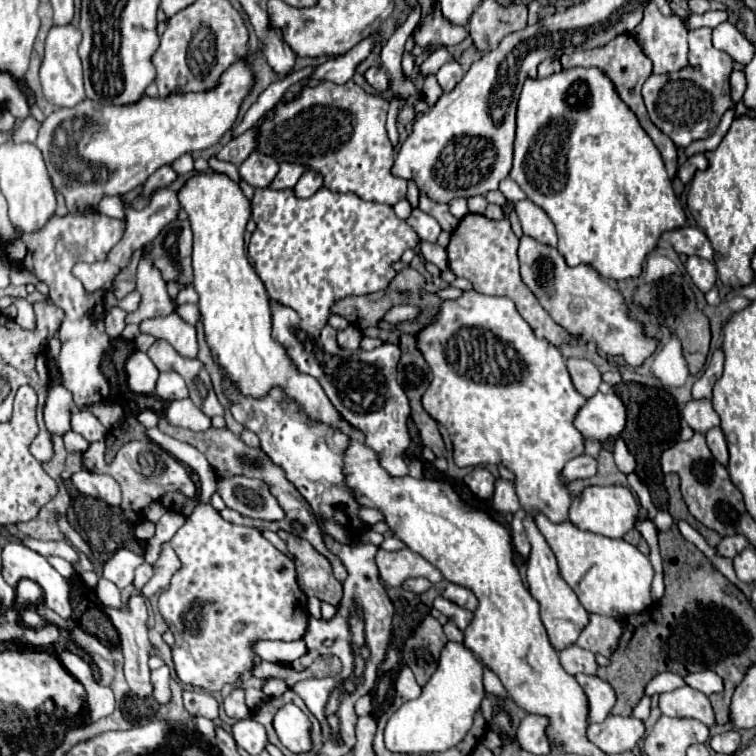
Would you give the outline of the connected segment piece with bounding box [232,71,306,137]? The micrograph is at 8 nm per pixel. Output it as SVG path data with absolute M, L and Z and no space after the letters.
M298 71L298 73L292 73L292 75L286 75L284 79L278 79L278 81L270 83L270 85L260 93L260 97L256 99L256 103L252 103L252 107L246 111L242 123L232 129L232 137L238 137L238 135L242 135L244 131L248 131L250 127L254 127L254 125L258 123L258 119L260 119L262 115L266 115L266 113L284 97L284 93L288 91L288 87L292 87L294 83L298 83L298 81L304 79L304 77L306 77L306 71Z

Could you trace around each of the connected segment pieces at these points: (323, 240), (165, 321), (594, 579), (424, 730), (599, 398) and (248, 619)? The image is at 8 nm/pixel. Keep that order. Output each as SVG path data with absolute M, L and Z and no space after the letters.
M326 187L318 189L318 191L316 191L312 197L308 197L308 199L298 199L298 197L294 197L294 193L292 193L290 189L286 189L286 191L256 189L254 199L252 199L252 219L256 221L256 231L254 231L252 237L250 237L248 255L250 255L252 263L254 263L256 275L258 275L258 277L264 281L264 285L266 285L266 291L268 291L268 295L270 295L270 301L294 309L302 319L306 319L310 325L314 325L314 327L318 327L318 329L322 329L322 327L328 323L328 319L330 319L330 315L332 315L330 309L332 309L332 305L334 305L336 301L340 301L340 299L344 299L344 297L348 297L348 295L368 295L368 293L384 291L384 289L390 285L390 281L394 279L394 275L396 275L392 263L400 261L400 255L402 255L406 249L414 249L416 243L418 243L416 231L414 231L406 221L398 219L396 213L394 213L394 209L392 209L390 205L362 201L362 199L356 197L354 193L332 193L332 191L328 191Z
M170 283L168 285L168 295L174 303L174 311L168 317L156 317L156 319L146 319L140 323L140 331L154 335L156 339L166 339L182 357L194 359L198 353L198 343L196 343L196 329L194 325L186 323L178 313L176 313L176 295L178 295L180 285Z
M540 513L536 515L536 525L556 555L562 579L578 595L586 611L610 615L614 619L626 619L628 615L638 615L652 605L650 587L654 569L648 557L634 545L626 543L624 539L608 539L582 531L570 521L554 525Z
M448 643L442 651L440 663L432 679L426 683L418 699L406 701L386 723L384 745L392 753L414 755L414 753L440 753L456 747L466 731L470 731L476 711L486 695L482 685L484 667L476 655L462 643Z
M596 393L578 411L574 425L590 441L612 439L620 435L626 423L626 407L616 393Z
M157 427L148 429L148 437L160 447L164 447L168 453L172 453L180 463L194 469L202 483L194 513L186 517L186 523L176 531L174 539L170 541L170 545L174 545L178 559L182 561L182 569L178 569L172 575L168 589L160 593L158 609L174 635L172 659L174 659L174 669L178 679L186 685L202 687L208 693L220 691L224 685L234 685L236 681L240 681L244 673L250 671L250 663L246 665L242 663L242 659L252 659L252 665L254 665L256 655L252 651L252 645L256 641L302 639L308 627L306 595L298 587L296 565L278 549L274 549L274 545L268 539L264 539L260 531L228 523L220 517L216 509L212 509L208 501L210 501L210 495L216 491L216 475L210 471L208 459L198 449L162 433Z

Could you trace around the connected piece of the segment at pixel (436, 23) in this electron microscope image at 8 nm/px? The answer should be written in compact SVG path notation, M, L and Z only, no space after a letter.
M436 9L434 15L428 15L428 19L418 25L418 29L414 31L414 41L420 47L428 47L434 43L444 43L444 45L458 45L468 37L466 27L456 27L450 25L440 11Z

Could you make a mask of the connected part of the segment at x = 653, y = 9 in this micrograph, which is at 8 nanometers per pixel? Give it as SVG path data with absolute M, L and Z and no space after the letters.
M654 3L646 5L644 19L634 27L632 31L634 39L638 39L644 53L652 59L653 73L658 75L680 71L688 63L688 31L684 27L684 21L678 15L664 17Z

